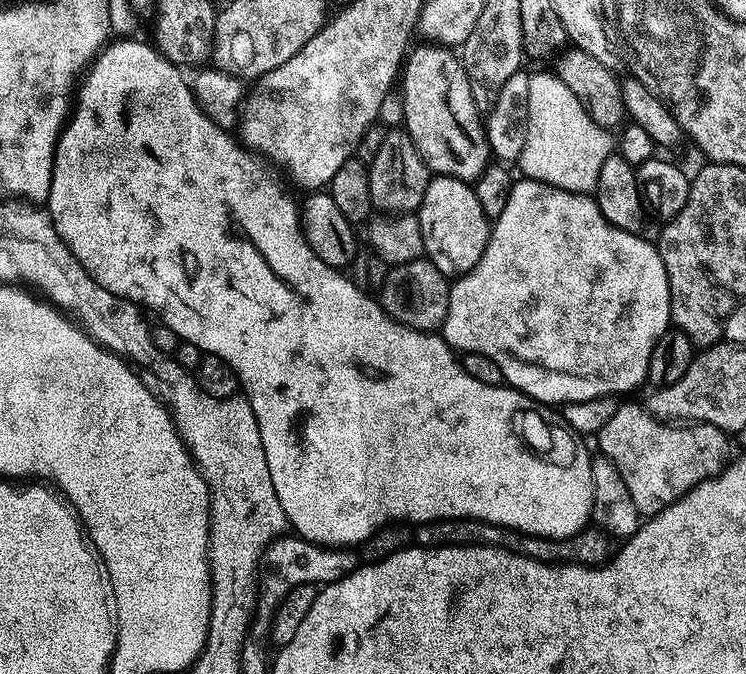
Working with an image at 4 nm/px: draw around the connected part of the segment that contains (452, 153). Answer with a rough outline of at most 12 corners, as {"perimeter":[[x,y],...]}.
{"perimeter":[[424,42],[398,80],[429,173],[475,182],[485,123],[461,57]]}

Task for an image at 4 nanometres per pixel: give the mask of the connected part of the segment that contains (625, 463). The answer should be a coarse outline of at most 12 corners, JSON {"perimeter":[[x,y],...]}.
{"perimeter":[[621,403],[598,434],[641,517],[729,463],[729,433]]}

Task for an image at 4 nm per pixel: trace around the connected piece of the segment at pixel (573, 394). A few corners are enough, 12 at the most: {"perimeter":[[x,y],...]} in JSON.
{"perimeter":[[520,178],[442,335],[541,406],[632,392],[651,239]]}

